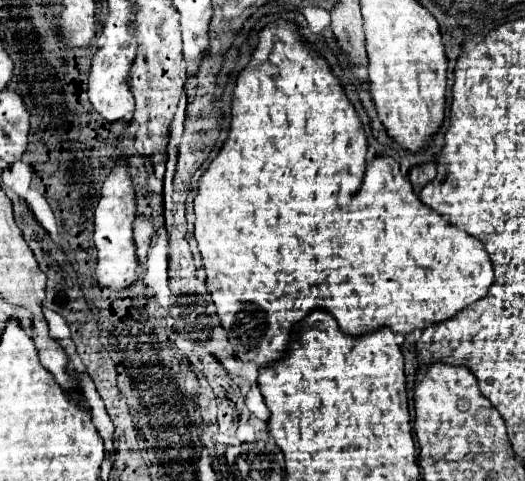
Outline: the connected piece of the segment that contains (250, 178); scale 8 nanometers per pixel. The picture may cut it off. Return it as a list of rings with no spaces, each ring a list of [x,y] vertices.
[[[278,21],[278,23],[268,25],[260,33],[260,43],[250,59],[250,65],[238,75],[238,83],[236,83],[234,99],[232,99],[230,137],[224,143],[224,147],[220,149],[218,157],[210,163],[208,171],[200,177],[198,193],[194,199],[194,213],[196,213],[194,235],[198,241],[198,249],[200,249],[200,255],[204,261],[206,275],[210,275],[210,279],[208,279],[210,297],[216,305],[216,315],[220,319],[220,325],[226,329],[228,341],[232,343],[234,355],[240,361],[252,361],[260,369],[260,367],[268,367],[270,363],[276,363],[278,359],[282,359],[284,357],[282,353],[286,353],[286,349],[290,345],[290,335],[292,335],[290,327],[300,323],[314,309],[328,311],[338,321],[340,331],[346,335],[352,335],[352,337],[362,337],[362,335],[376,331],[380,327],[390,327],[394,333],[408,335],[414,329],[426,329],[434,323],[452,319],[454,315],[464,311],[470,303],[486,297],[490,285],[494,283],[494,271],[492,271],[492,263],[490,263],[488,255],[484,253],[482,245],[474,237],[458,231],[454,225],[444,223],[440,219],[440,215],[430,211],[430,207],[426,207],[414,193],[408,177],[400,175],[398,163],[392,157],[376,157],[366,167],[366,154],[367,138],[362,131],[358,113],[354,111],[352,103],[348,101],[338,79],[332,75],[326,59],[316,57],[316,53],[310,49],[310,45],[306,41],[302,41],[294,23]]]

